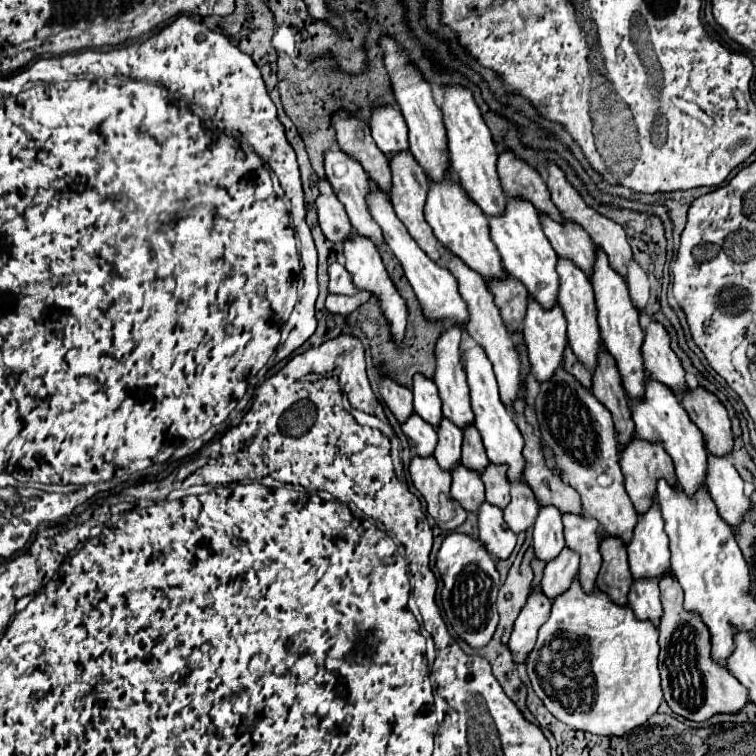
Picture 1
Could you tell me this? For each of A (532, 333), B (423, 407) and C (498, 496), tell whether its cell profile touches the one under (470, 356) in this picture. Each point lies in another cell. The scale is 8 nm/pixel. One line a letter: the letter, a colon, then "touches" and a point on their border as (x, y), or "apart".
A: apart
B: apart
C: touches (505, 471)

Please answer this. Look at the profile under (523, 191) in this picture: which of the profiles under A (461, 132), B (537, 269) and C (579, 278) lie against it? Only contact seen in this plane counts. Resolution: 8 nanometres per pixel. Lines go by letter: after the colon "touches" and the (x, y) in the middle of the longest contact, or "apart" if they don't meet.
A: touches (499, 177)
B: touches (526, 201)
C: apart

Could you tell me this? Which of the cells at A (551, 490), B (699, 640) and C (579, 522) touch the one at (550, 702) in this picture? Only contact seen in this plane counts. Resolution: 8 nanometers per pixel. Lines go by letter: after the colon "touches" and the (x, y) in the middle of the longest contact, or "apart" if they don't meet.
A: apart
B: touches (657, 664)
C: touches (582, 589)

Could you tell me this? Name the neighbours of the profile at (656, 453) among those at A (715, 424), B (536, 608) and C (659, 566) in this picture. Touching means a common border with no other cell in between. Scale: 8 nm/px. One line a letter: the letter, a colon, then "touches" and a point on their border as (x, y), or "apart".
A: apart
B: apart
C: touches (648, 510)

